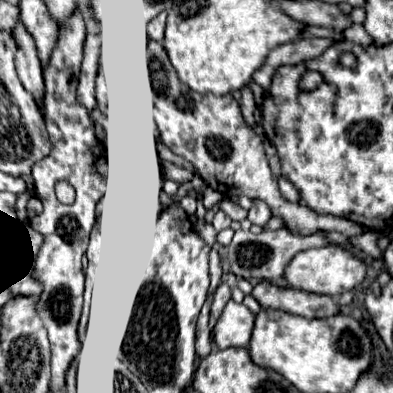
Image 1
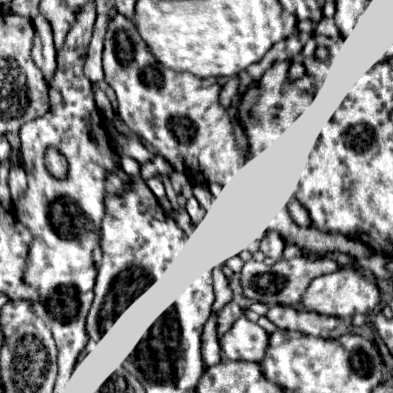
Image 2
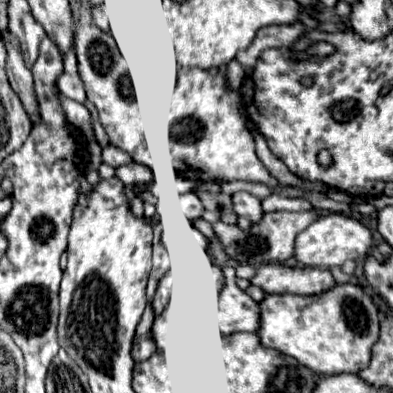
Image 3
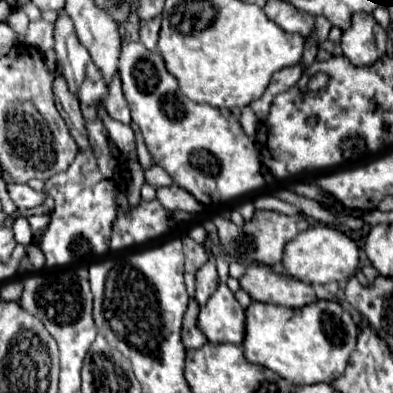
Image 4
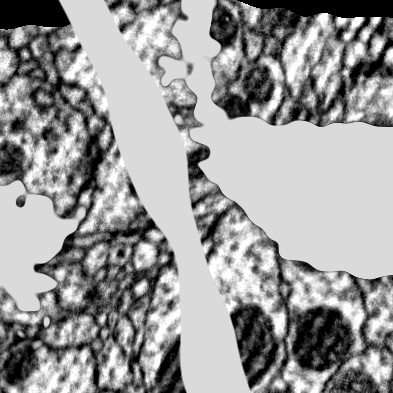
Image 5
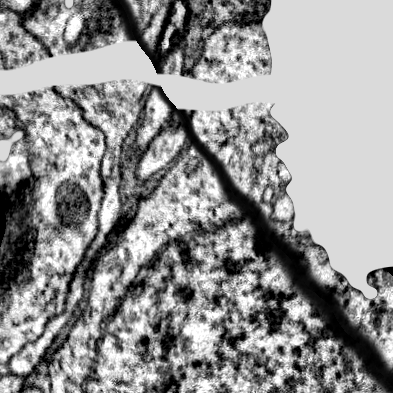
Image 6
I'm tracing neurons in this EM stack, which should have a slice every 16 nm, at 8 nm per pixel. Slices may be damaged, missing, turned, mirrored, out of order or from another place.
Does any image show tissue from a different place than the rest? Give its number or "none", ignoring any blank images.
6

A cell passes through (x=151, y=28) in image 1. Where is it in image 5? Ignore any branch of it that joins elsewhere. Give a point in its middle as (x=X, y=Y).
(x=253, y=41)

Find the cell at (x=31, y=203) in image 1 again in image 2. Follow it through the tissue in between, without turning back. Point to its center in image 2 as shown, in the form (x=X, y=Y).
(x=16, y=182)

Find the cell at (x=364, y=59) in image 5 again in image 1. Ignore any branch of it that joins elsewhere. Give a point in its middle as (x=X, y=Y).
(x=4, y=17)

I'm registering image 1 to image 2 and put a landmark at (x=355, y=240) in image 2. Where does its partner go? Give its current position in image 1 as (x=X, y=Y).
(x=347, y=219)

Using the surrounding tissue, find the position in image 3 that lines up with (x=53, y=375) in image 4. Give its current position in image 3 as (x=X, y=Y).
(x=19, y=385)

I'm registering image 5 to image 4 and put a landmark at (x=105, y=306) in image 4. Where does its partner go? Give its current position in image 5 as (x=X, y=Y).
(x=273, y=348)

